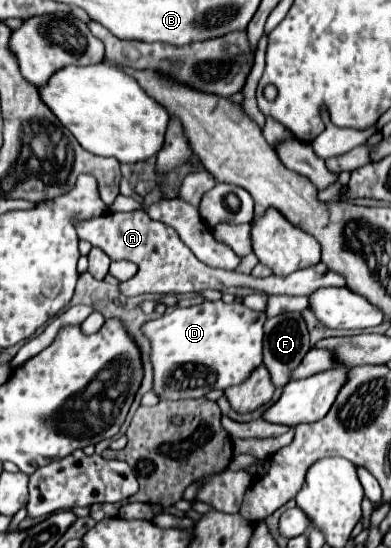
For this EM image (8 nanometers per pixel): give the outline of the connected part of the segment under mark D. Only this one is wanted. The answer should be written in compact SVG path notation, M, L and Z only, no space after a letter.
M205 301L191 307L173 307L159 319L143 323L141 333L151 343L151 365L153 365L153 393L161 399L197 399L205 397L213 389L227 389L239 385L249 373L263 363L263 325L265 313L253 311L241 303Z

